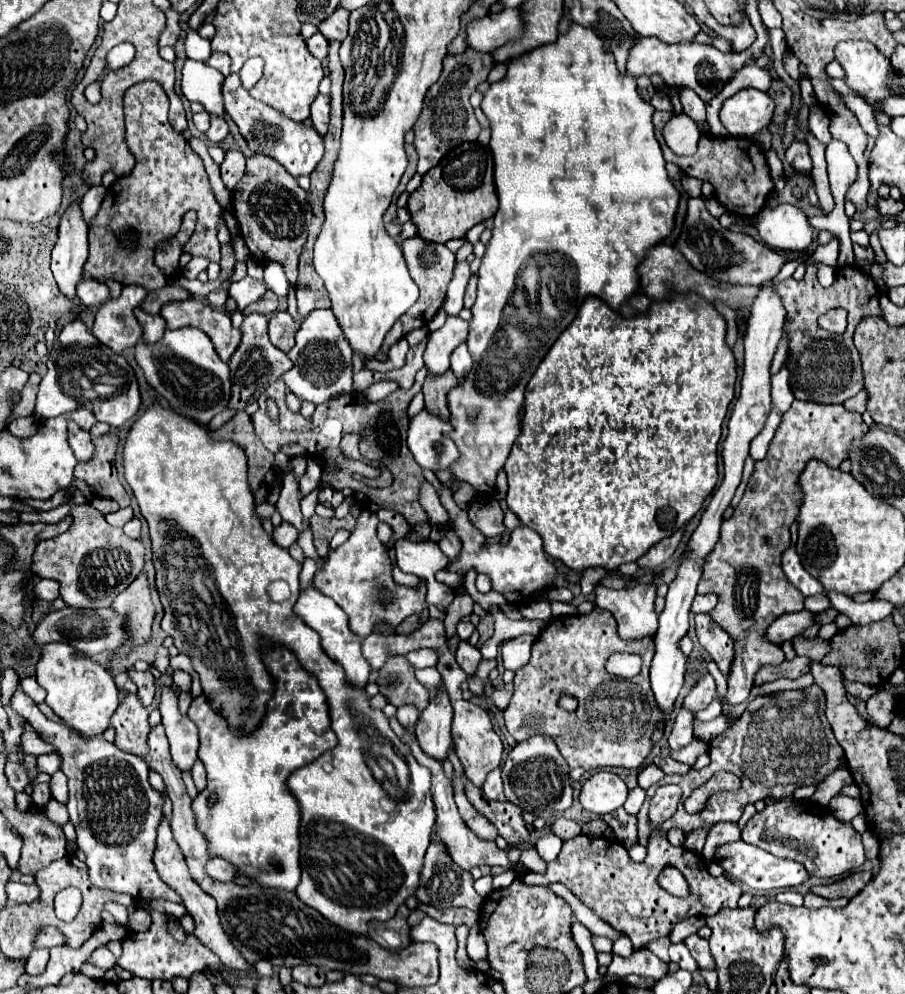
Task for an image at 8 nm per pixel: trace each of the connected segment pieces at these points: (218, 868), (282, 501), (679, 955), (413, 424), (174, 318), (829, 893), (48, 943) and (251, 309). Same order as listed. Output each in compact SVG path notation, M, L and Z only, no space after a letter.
M218 857L216 859L210 859L206 863L206 873L214 881L232 881L236 877L236 871L224 859L218 859Z
M284 475L282 479L282 491L276 501L276 509L282 515L284 521L292 523L298 531L304 529L302 513L300 513L300 493L298 493L298 481L292 475Z
M672 943L670 945L670 961L678 963L680 969L686 969L686 971L692 971L692 973L698 969L696 961L692 959L692 955L690 955L690 951L684 943Z
M420 411L410 421L408 445L422 469L430 469L436 473L450 469L458 461L460 451L450 435L446 435L450 431L452 425L448 421L440 421L440 417L426 411Z
M198 299L192 301L176 301L176 305L164 305L164 311L160 315L166 319L168 329L180 329L180 327L196 327L204 331L210 341L214 343L216 353L222 361L230 361L232 353L238 349L242 333L240 329L234 329L230 323L230 315L224 311L218 311Z
M858 871L858 873L850 873L848 877L840 879L840 881L834 881L830 885L818 885L818 887L812 887L810 891L820 895L820 897L826 897L826 899L836 899L836 897L846 897L846 899L852 899L854 895L858 895L862 891L862 887L872 879L872 873L870 871Z
M46 929L34 943L34 947L46 947L46 949L52 949L56 945L64 945L64 937L56 933L56 929Z
M268 291L264 299L260 299L260 301L252 303L252 305L248 305L248 307L246 307L242 313L244 313L244 315L252 315L252 313L260 313L260 315L272 315L276 309L278 309L278 297L276 297L272 291Z

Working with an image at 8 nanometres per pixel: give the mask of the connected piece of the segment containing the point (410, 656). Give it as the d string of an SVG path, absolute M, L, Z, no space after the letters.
M416 649L404 655L408 659L408 663L414 669L422 669L422 667L434 667L436 665L436 653L432 649Z

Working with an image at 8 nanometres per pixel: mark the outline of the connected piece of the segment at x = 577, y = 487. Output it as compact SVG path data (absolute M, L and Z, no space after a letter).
M672 293L670 299L654 301L646 313L632 319L621 319L599 297L586 297L572 325L568 325L568 329L564 329L564 333L556 339L526 386L522 431L504 465L510 485L506 495L510 511L514 511L526 527L534 529L542 537L544 551L550 557L560 559L574 571L584 571L588 567L618 569L624 563L638 561L654 543L670 537L674 529L686 525L702 509L704 499L716 487L716 449L720 441L722 421L730 401L734 399L734 385L736 359L726 343L726 319L698 293Z

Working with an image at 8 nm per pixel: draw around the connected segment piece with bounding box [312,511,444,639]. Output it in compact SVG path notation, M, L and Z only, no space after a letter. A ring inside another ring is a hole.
M362 511L350 539L338 549L330 549L328 557L324 559L324 567L320 567L312 579L314 589L334 599L346 611L346 615L350 617L352 633L356 633L362 639L368 637L378 625L396 629L404 619L408 619L410 615L420 615L424 609L428 609L432 617L438 617L438 619L444 617L440 609L436 609L434 605L430 607L426 603L426 581L424 579L420 579L418 587L404 587L404 585L394 583L392 579L394 563L388 561L388 549L376 537L376 525L378 525L378 517L370 511ZM380 591L388 591L390 601L382 603L378 597Z

